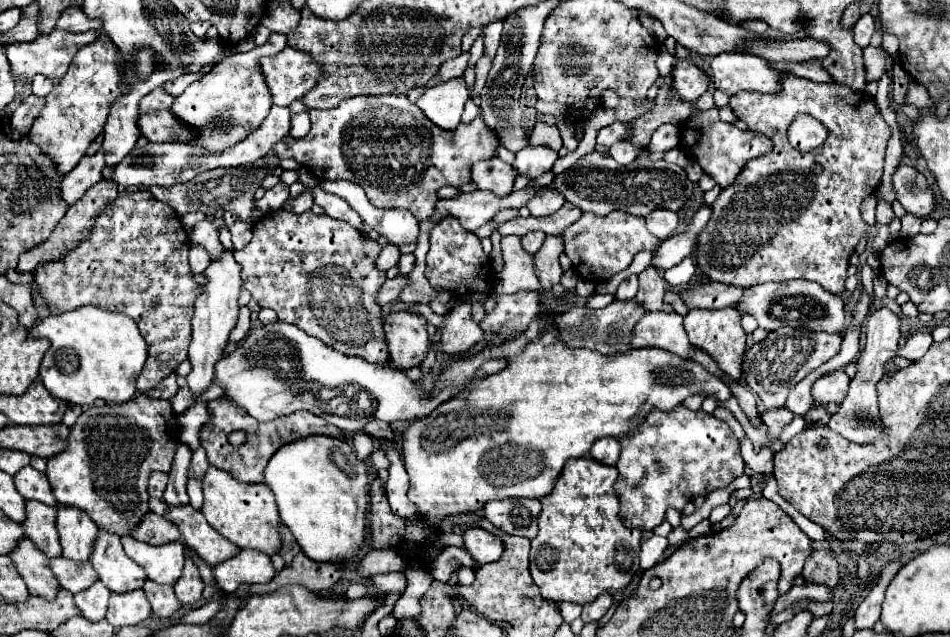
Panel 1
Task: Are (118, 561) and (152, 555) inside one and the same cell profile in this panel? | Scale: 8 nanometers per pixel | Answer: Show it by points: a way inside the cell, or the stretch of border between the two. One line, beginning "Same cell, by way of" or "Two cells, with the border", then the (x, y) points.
Two cells, with the border (122, 538), (121, 543), (126, 554), (144, 569), (147, 579)

